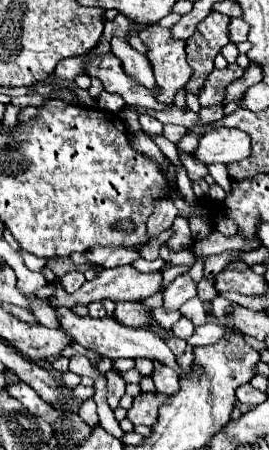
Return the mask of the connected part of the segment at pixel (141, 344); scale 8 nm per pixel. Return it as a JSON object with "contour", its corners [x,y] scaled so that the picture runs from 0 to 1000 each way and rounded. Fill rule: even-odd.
{"contour":[[[219,682],[219,718],[227,727],[242,731],[242,740],[257,740],[271,749],[279,762],[309,767],[316,776],[338,776],[338,780],[361,780],[368,789],[383,793],[405,793],[405,798],[450,798],[450,793],[487,793],[487,798],[509,798],[509,793],[546,793],[561,802],[599,802],[606,811],[636,816],[673,842],[740,842],[740,833],[755,824],[732,820],[732,811],[680,820],[665,807],[658,807],[658,793],[636,784],[636,776],[621,771],[621,762],[584,749],[576,740],[561,736],[539,736],[539,731],[494,731],[494,727],[472,727],[442,713],[428,713],[420,704],[383,704],[383,709],[346,709],[346,704],[286,704],[264,687],[249,682]]]}

